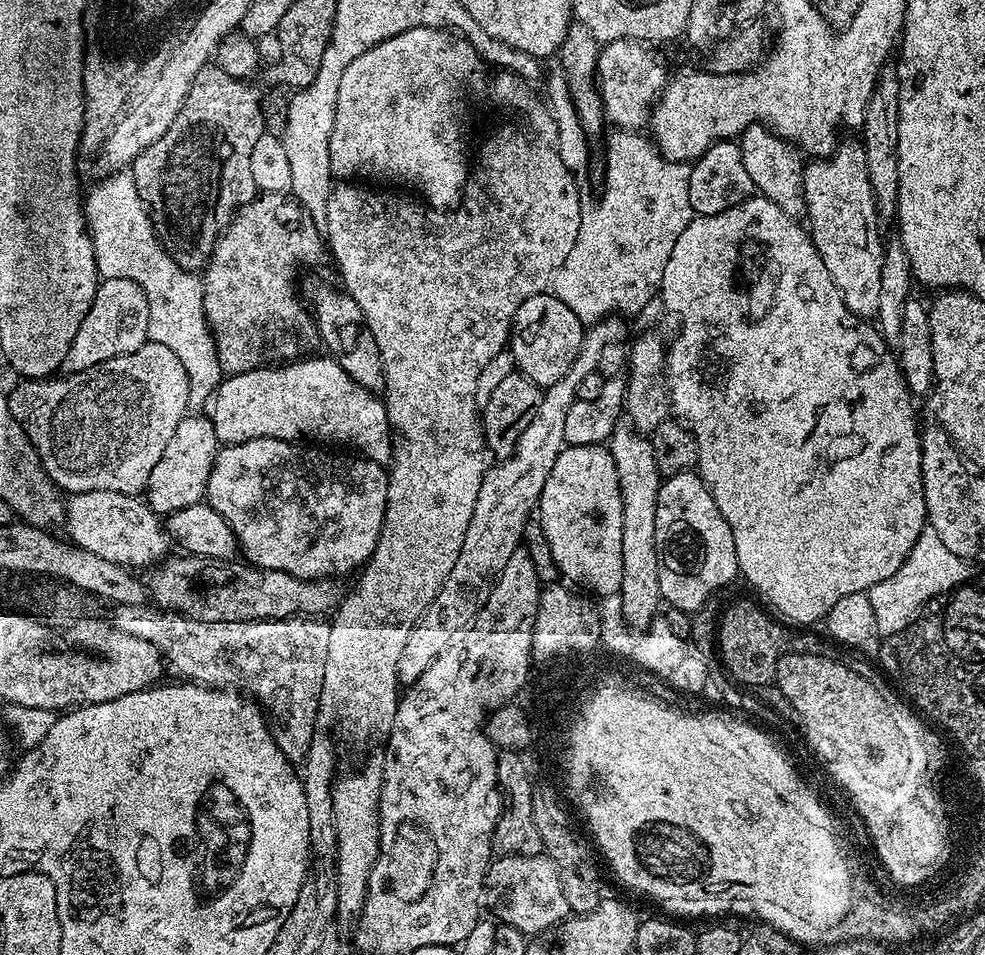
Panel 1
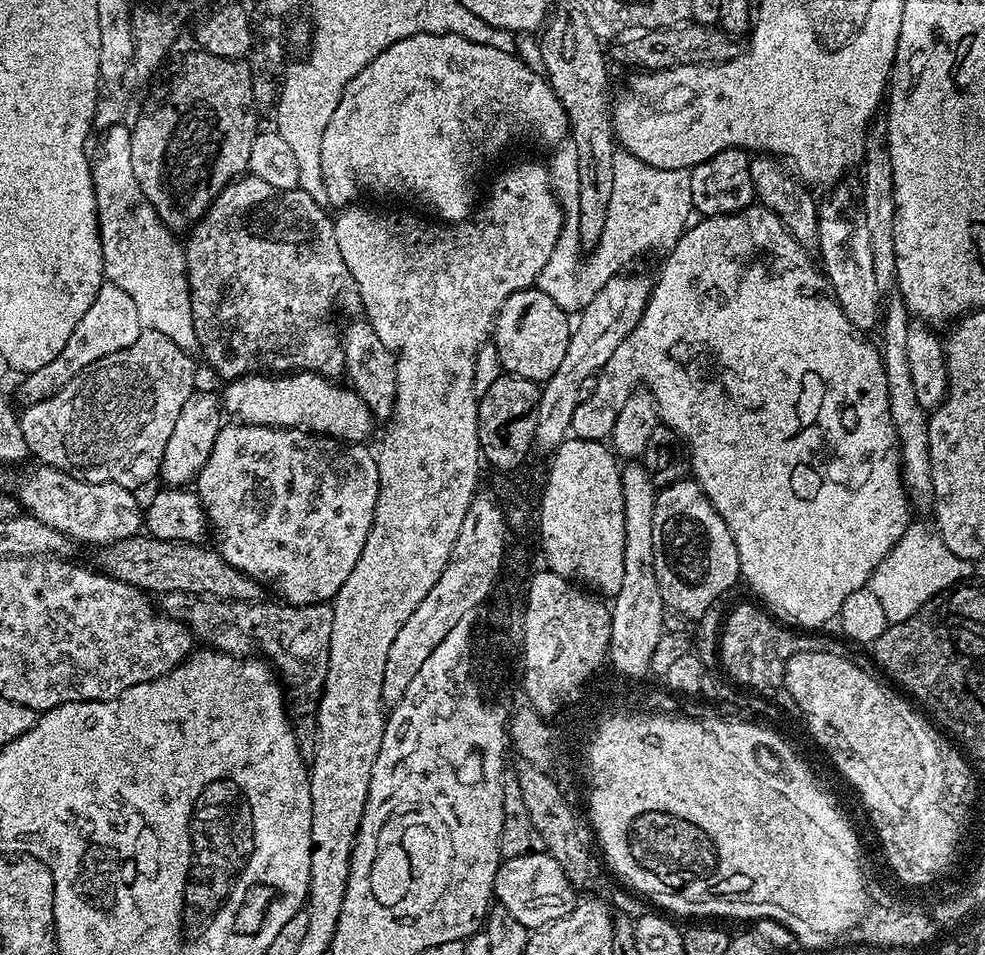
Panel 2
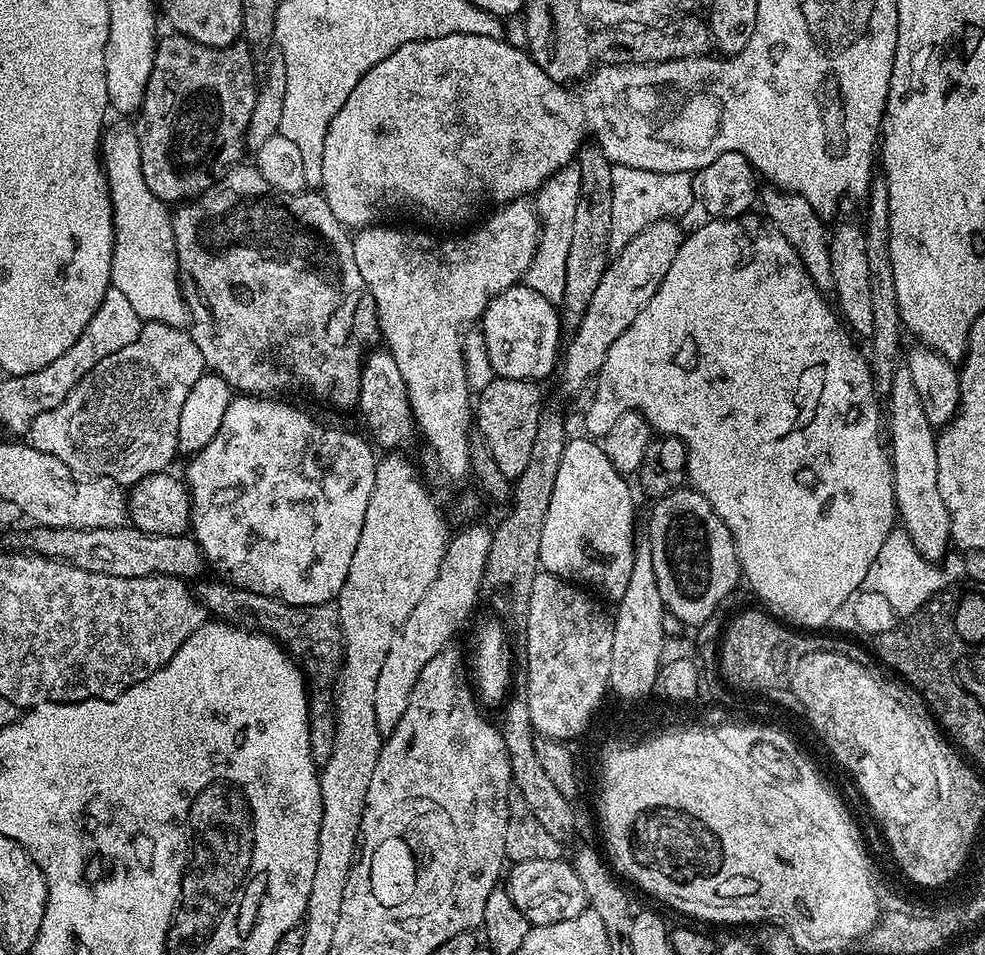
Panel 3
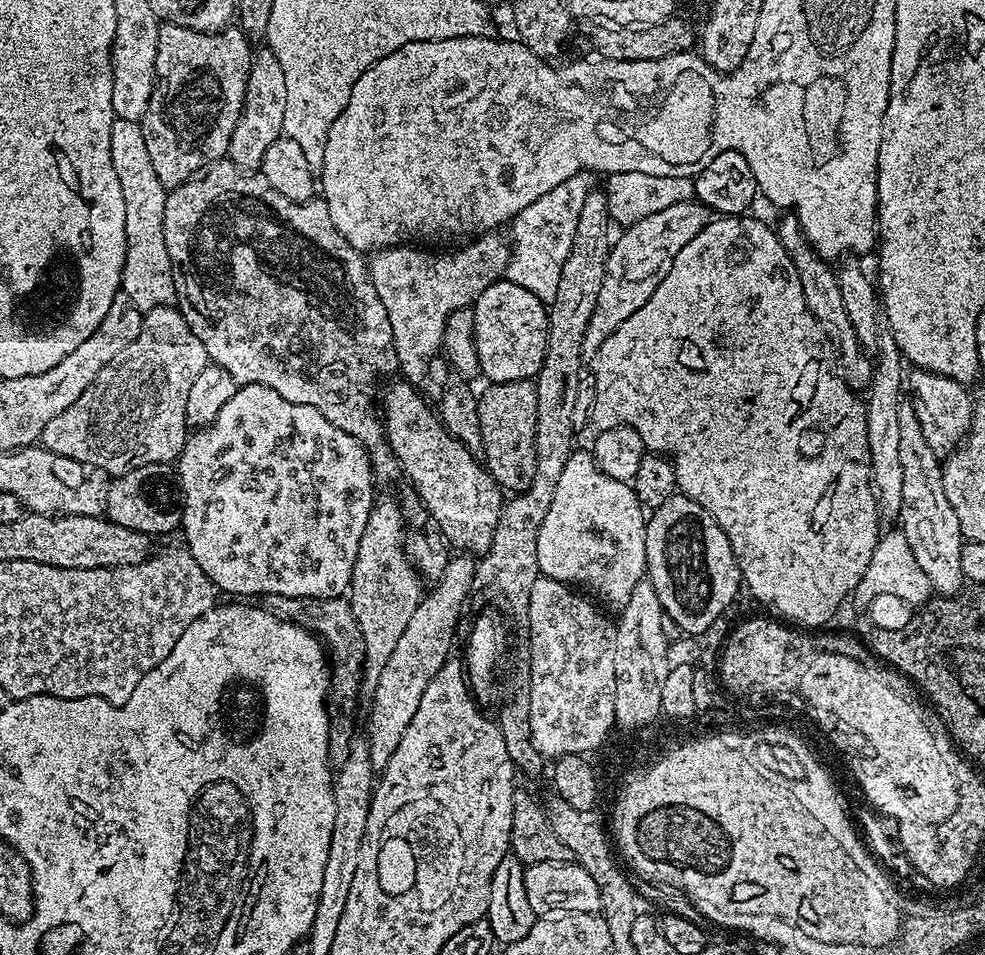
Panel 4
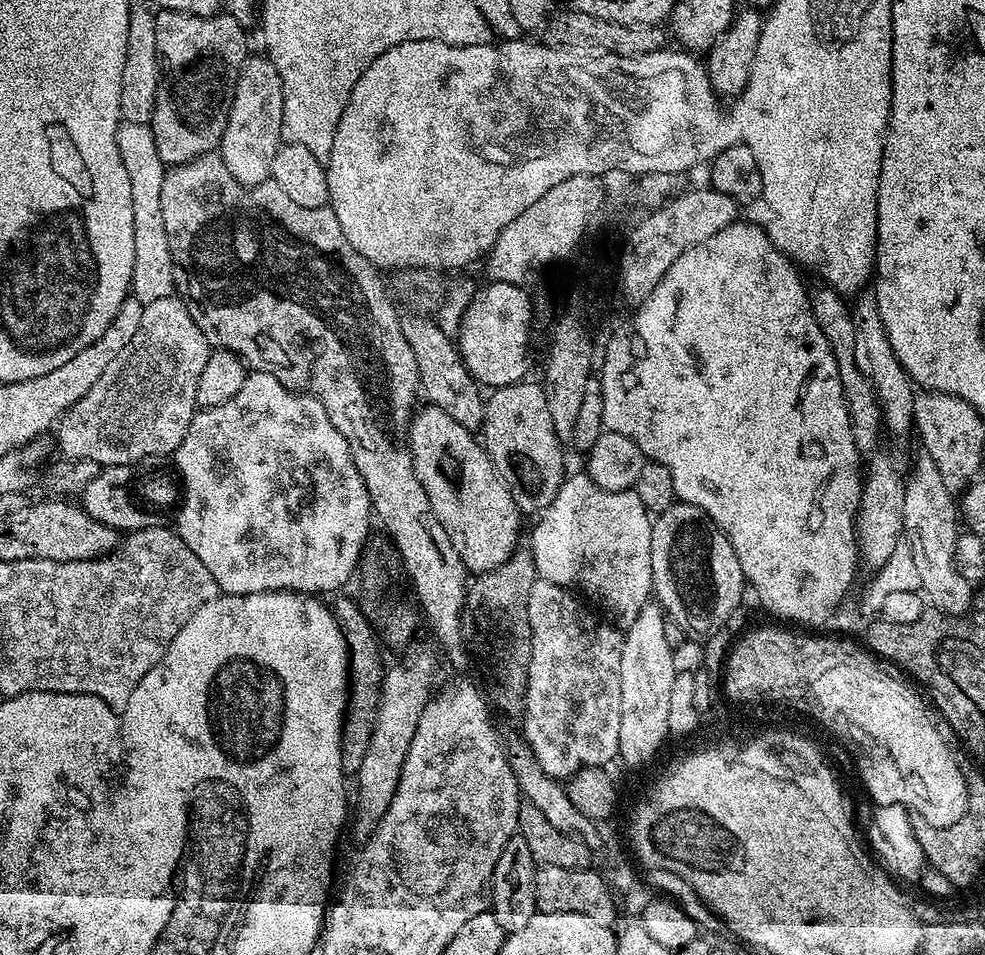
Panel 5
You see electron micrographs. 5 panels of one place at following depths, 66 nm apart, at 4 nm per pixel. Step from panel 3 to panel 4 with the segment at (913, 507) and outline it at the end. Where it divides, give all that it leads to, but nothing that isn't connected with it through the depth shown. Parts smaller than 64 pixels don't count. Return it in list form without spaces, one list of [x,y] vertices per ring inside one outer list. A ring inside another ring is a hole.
[[[901,402],[898,406],[898,421],[899,459],[902,461],[902,510],[898,524],[906,534],[906,542],[910,542],[910,550],[914,550],[918,566],[922,566],[926,578],[930,578],[933,593],[937,597],[955,597],[966,584],[960,553],[966,541],[960,534],[954,506],[950,506],[942,486],[942,460],[930,450],[922,434],[921,423],[914,414],[914,406]]]

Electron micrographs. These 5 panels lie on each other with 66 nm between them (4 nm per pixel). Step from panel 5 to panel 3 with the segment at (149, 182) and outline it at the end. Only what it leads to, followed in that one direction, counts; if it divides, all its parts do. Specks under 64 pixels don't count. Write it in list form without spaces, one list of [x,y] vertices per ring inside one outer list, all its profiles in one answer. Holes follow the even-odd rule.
[[[124,118],[117,120],[117,124],[109,123],[100,137],[100,154],[104,177],[108,179],[108,189],[112,195],[114,222],[111,287],[122,290],[141,321],[162,322],[175,328],[184,328],[189,323],[188,304],[180,291],[180,271],[176,265],[170,208],[146,184],[135,123]]]

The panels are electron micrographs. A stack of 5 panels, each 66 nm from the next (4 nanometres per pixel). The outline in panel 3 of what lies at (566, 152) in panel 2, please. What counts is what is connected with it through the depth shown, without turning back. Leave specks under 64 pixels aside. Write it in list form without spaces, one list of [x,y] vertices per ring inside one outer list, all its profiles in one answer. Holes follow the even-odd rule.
[[[571,164],[553,175],[540,188],[534,198],[536,213],[540,219],[541,240],[536,245],[535,258],[525,276],[525,287],[541,294],[551,304],[563,303],[566,282],[566,256],[574,232],[574,217],[581,193],[581,170],[579,165]]]

